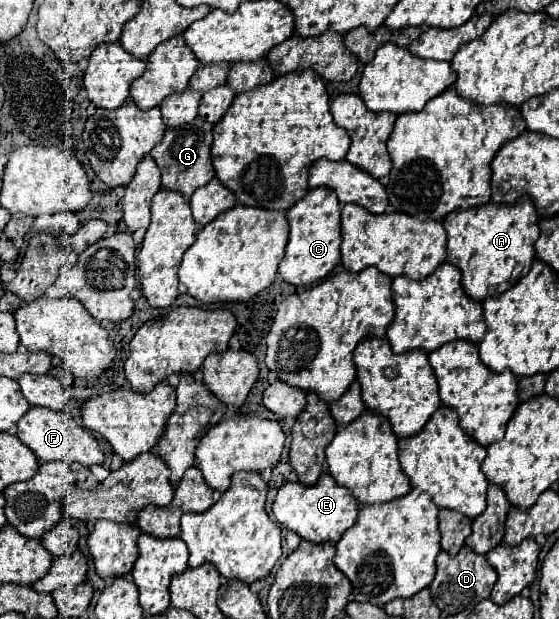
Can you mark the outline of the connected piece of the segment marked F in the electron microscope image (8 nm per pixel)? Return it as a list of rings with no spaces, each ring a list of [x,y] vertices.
[[[31,407],[17,423],[17,437],[21,439],[21,443],[31,447],[33,455],[39,461],[65,461],[69,465],[81,463],[83,467],[103,463],[103,451],[99,449],[97,439],[87,429],[73,423],[73,419],[61,411],[51,411],[45,407]]]

